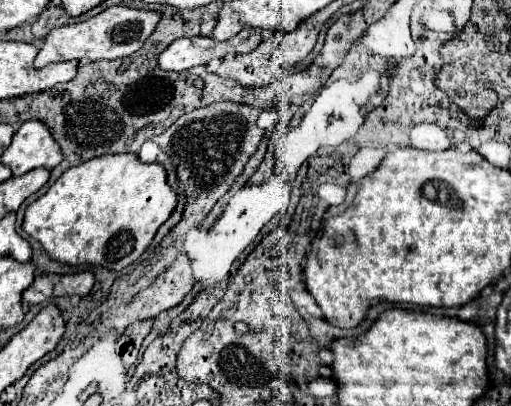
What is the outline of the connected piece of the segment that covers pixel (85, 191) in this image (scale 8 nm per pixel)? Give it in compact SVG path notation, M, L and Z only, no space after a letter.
M104 155L68 169L42 197L26 207L22 229L34 237L50 259L62 265L100 265L110 271L122 271L134 265L150 247L158 227L176 207L176 193L166 183L166 171L160 163L146 165L136 155Z

